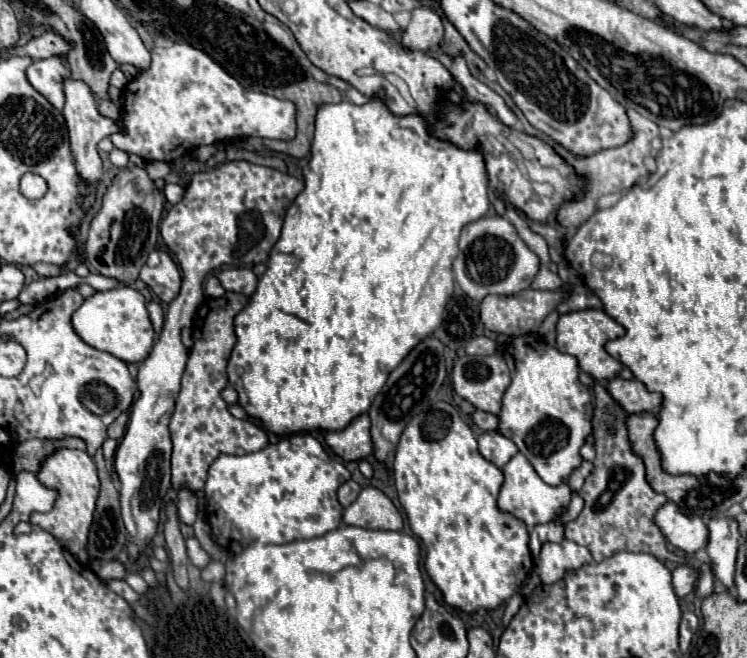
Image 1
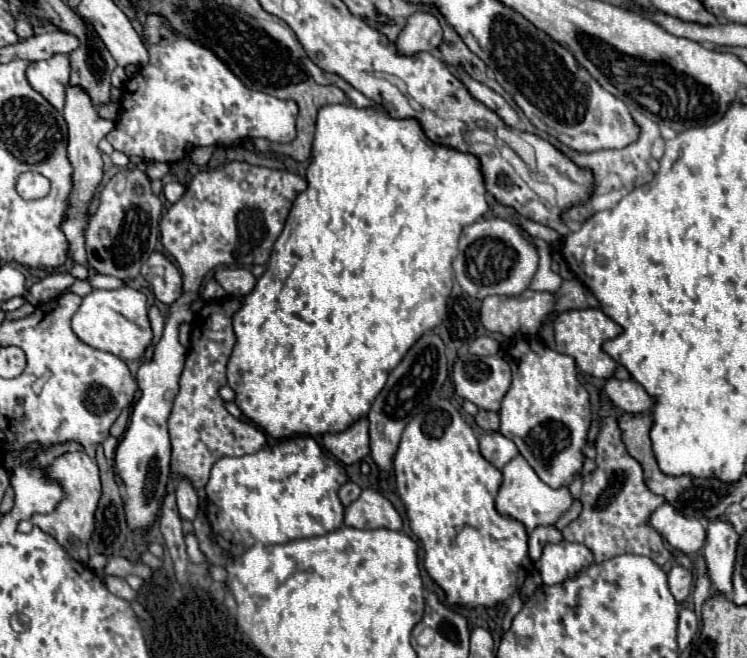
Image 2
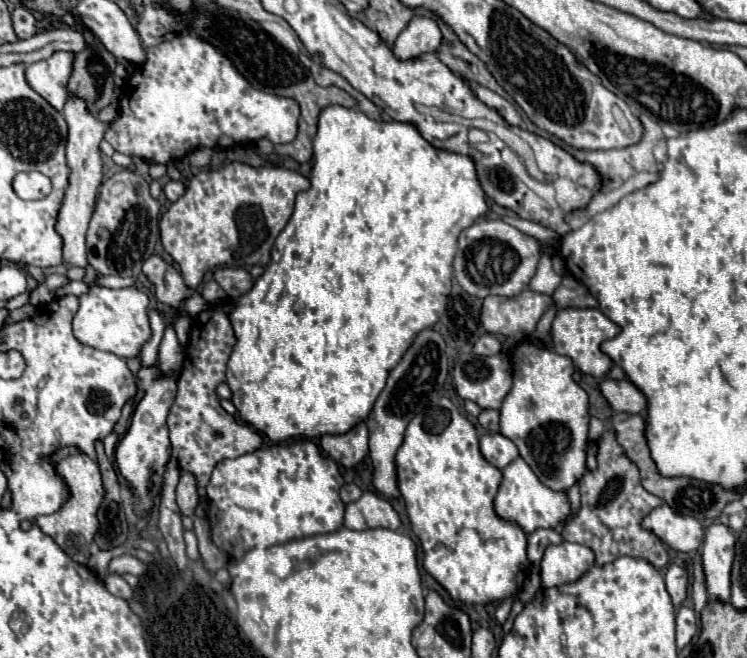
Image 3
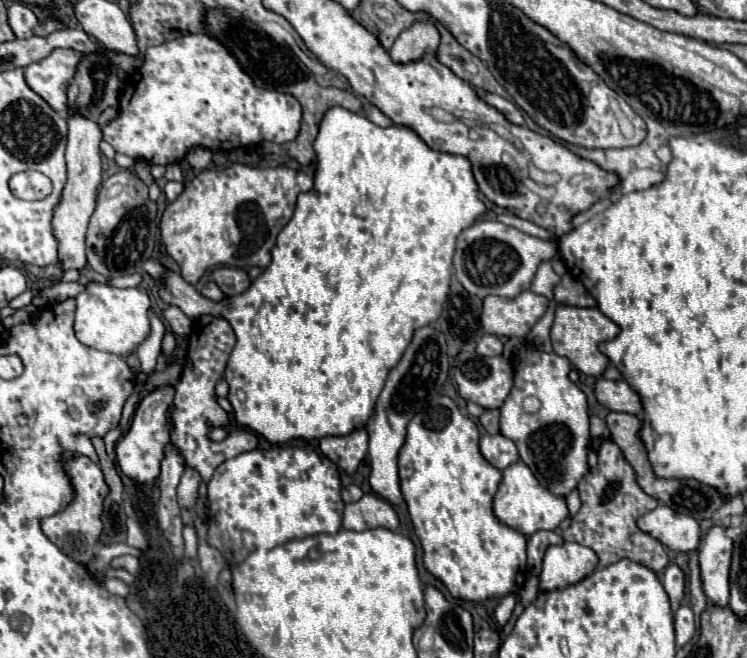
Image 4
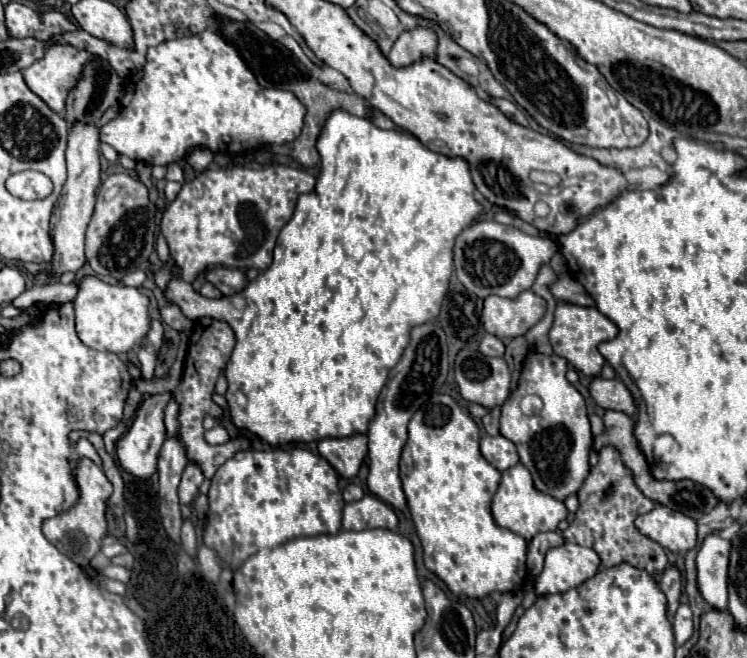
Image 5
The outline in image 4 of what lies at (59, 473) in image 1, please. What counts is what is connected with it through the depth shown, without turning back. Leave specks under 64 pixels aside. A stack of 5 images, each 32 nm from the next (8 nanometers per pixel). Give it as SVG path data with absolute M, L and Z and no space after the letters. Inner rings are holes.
M74 456L74 458L66 460L62 464L62 468L64 468L64 474L70 478L70 484L74 488L74 498L58 514L42 518L40 528L60 550L64 548L64 554L68 554L74 562L88 564L88 560L92 558L96 538L100 536L100 526L102 526L100 510L102 510L104 498L108 496L108 486L104 482L100 466L94 464L88 456Z

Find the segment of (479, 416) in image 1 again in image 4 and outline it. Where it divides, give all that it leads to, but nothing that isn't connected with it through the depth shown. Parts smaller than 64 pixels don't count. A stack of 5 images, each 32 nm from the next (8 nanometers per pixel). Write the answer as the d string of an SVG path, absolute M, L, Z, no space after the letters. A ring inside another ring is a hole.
M484 410L480 416L480 424L486 428L488 434L496 434L500 426L500 412L498 410Z

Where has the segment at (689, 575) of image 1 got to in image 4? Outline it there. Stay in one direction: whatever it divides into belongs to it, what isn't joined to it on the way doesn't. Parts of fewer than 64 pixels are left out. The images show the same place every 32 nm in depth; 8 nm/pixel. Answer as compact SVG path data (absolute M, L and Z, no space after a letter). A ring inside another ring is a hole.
M670 564L664 572L664 590L668 592L670 596L670 602L672 602L672 610L676 612L684 600L684 582L686 582L686 576L684 572L676 566L676 564Z

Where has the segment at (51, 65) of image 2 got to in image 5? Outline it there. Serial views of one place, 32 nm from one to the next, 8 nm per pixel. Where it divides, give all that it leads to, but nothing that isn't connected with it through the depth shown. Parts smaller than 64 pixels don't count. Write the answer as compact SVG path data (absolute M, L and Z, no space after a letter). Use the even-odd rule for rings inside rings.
M52 46L44 58L24 70L24 80L54 112L62 114L68 90L80 78L80 70L88 58L92 58L90 52L76 50L74 46Z

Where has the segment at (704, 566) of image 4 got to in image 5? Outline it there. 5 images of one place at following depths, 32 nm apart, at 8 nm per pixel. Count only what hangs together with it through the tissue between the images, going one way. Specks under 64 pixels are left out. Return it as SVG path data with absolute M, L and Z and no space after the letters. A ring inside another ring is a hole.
M720 530L710 532L698 550L698 586L710 608L728 608L728 562L730 540L720 536Z

